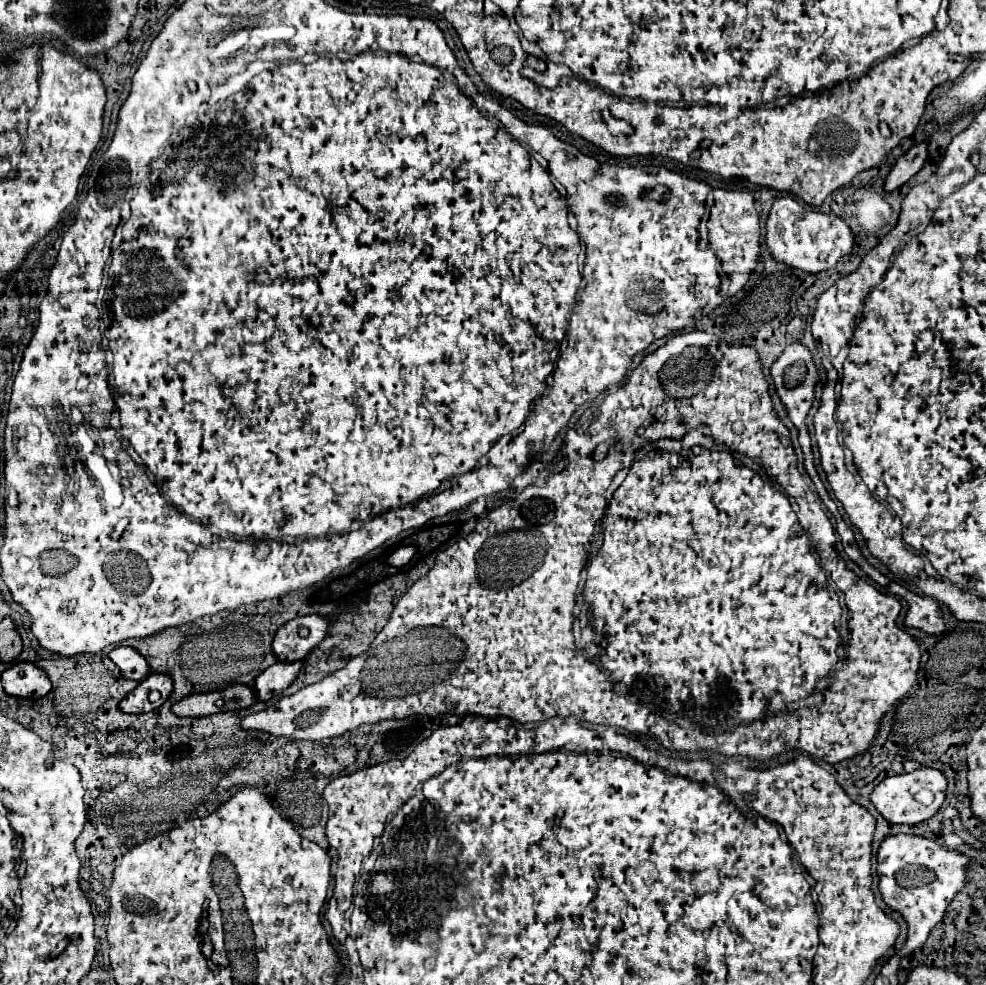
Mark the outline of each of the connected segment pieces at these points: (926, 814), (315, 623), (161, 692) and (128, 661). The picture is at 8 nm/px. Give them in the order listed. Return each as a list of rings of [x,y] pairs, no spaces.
[[[916,769],[912,773],[904,773],[904,775],[896,775],[896,777],[888,777],[884,779],[870,795],[870,801],[874,803],[876,811],[888,821],[888,823],[894,823],[894,825],[916,825],[920,821],[926,821],[930,819],[938,809],[940,805],[944,803],[944,795],[946,795],[946,787],[948,787],[948,781],[946,777],[936,771],[936,769]]]
[[[322,615],[292,619],[276,631],[272,651],[276,659],[282,663],[302,661],[314,649],[314,645],[318,645],[324,639],[326,633],[328,619],[322,619]]]
[[[154,673],[140,681],[138,687],[118,703],[118,709],[124,713],[148,713],[158,709],[170,693],[172,693],[170,677]]]
[[[116,647],[108,653],[108,657],[116,663],[116,667],[120,669],[120,675],[124,679],[134,679],[140,681],[146,677],[146,659],[142,659],[142,655],[138,655],[138,651],[130,649],[130,647]]]

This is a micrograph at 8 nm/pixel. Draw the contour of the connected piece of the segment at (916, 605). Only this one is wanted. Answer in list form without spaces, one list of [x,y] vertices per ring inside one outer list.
[[[906,591],[904,599],[908,601],[910,611],[904,617],[904,625],[912,629],[920,629],[928,635],[938,635],[944,631],[944,621],[940,619],[938,605],[930,597],[920,597]]]

